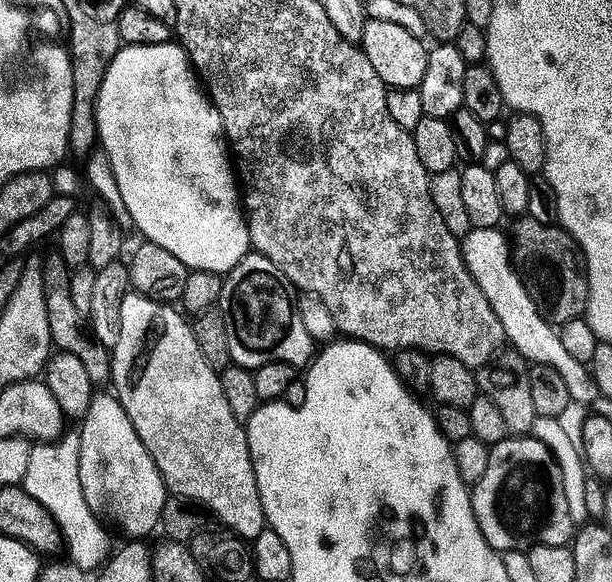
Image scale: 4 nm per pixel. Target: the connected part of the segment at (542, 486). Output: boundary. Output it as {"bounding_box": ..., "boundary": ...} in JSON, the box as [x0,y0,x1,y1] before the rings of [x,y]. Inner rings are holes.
{"bounding_box":[471,437,578,553],"boundary":[[[505,437],[497,447],[488,452],[486,473],[482,473],[482,481],[474,485],[471,492],[472,512],[476,518],[482,537],[494,548],[505,553],[507,551],[524,551],[536,546],[568,547],[578,531],[578,524],[572,519],[570,509],[570,493],[566,485],[562,485],[562,469],[558,461],[542,445],[539,437]]]}

